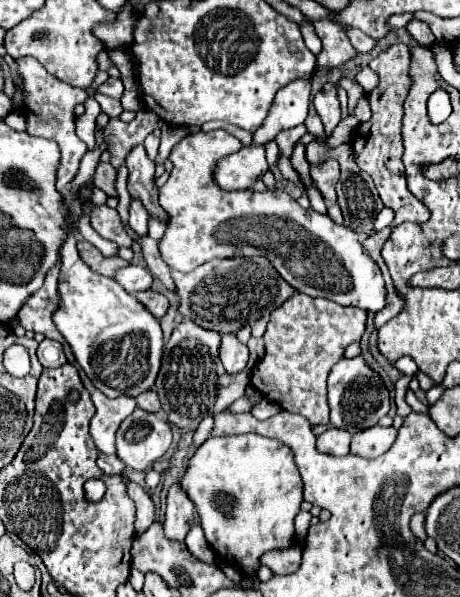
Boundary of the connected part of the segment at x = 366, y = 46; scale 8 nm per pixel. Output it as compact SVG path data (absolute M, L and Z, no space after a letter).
M344 27L344 29L346 29L346 35L348 35L352 47L354 47L358 53L372 51L372 47L374 47L374 43L376 43L374 39L370 39L368 35L362 35L362 31L358 31L358 29L354 29L354 27Z

